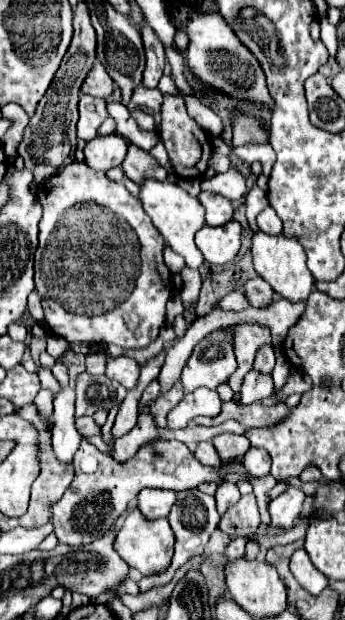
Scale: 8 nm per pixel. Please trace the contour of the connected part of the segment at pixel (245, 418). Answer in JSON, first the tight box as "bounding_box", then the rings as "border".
{"bounding_box":[194,401,290,427],"border":[[[228,401],[228,403],[222,405],[220,415],[216,415],[216,417],[196,417],[194,423],[212,427],[212,425],[220,425],[228,419],[236,419],[246,427],[264,427],[264,425],[276,425],[276,421],[284,421],[284,417],[288,413],[290,413],[290,409],[284,403],[274,405],[274,407],[264,407],[264,405],[258,405],[258,403],[238,407],[236,403]]]}

